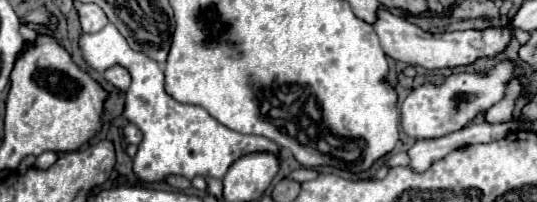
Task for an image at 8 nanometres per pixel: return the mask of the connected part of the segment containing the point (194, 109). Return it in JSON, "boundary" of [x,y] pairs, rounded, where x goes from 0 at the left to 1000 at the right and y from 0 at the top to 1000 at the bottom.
{"boundary":[[[199,114],[181,163],[151,163],[147,252],[162,332],[173,351],[199,351],[210,322],[225,322],[244,371],[229,579],[266,649],[266,698],[259,708],[255,767],[248,787],[248,847],[259,886],[304,896],[311,866],[341,866],[348,886],[378,866],[412,886],[423,856],[426,817],[460,757],[520,748],[520,728],[497,678],[430,649],[404,589],[397,589],[378,530],[341,520],[315,480],[304,421],[300,332],[274,272],[248,252],[210,114]]]}

